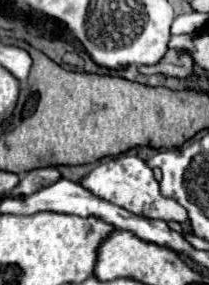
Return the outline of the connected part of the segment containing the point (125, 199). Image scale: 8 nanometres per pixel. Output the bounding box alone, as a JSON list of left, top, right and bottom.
[79,155,191,225]

